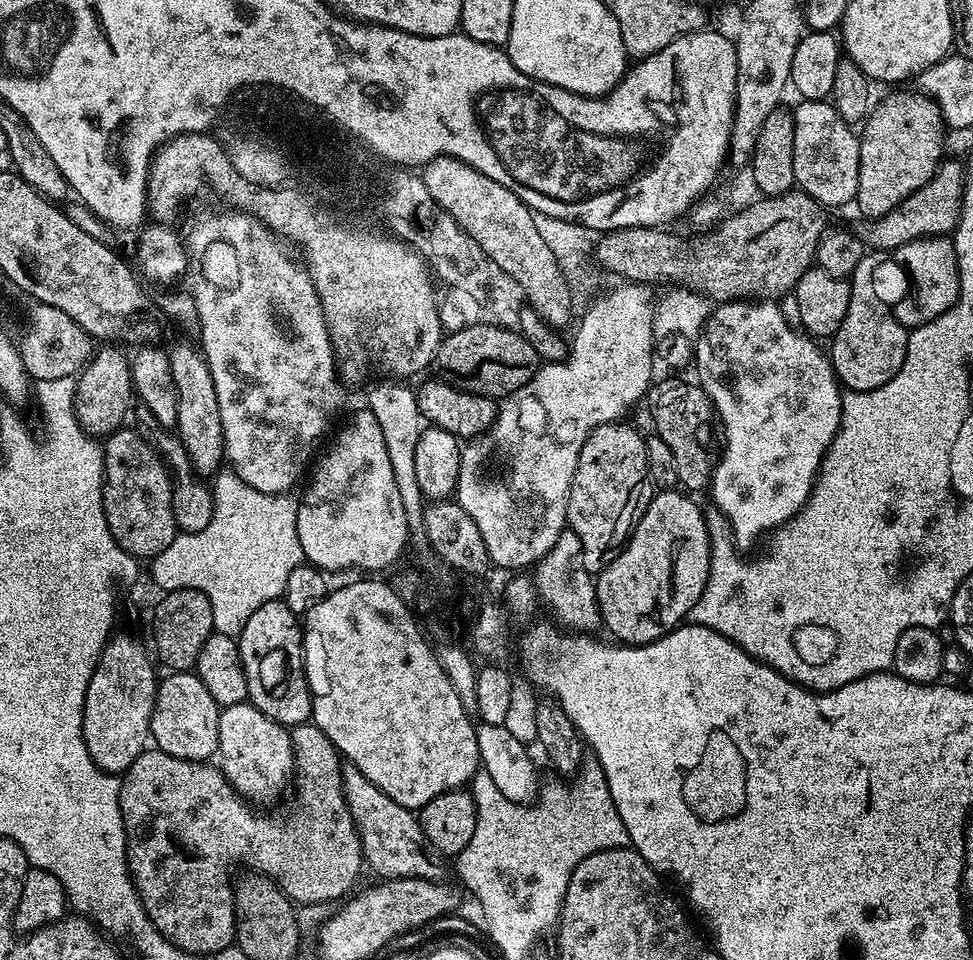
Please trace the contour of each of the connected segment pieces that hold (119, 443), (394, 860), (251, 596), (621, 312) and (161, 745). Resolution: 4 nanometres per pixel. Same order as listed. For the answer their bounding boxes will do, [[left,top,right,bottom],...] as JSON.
[[102,427,178,558],[344,763,450,881],[192,470,304,637],[454,282,656,570],[150,671,222,762]]

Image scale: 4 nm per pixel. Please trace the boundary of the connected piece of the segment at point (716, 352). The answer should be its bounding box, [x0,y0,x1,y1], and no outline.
[702,298,842,549]

